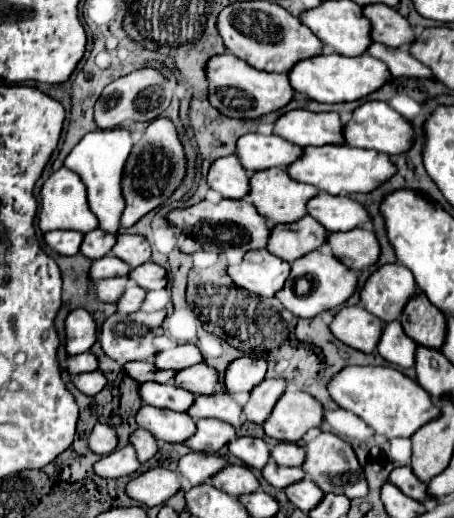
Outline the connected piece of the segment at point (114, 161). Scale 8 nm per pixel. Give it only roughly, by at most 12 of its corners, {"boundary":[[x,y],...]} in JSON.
{"boundary":[[126,128],[86,134],[64,166],[88,188],[90,210],[116,234],[126,208]]}

